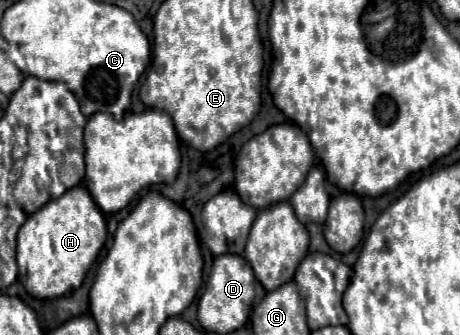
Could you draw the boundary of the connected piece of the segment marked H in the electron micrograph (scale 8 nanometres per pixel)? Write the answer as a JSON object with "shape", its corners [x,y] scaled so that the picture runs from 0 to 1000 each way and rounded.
{"shape":[[[183,558],[148,564],[130,594],[113,594],[87,630],[61,642],[37,701],[35,779],[43,839],[83,893],[157,881],[183,839],[191,803],[213,773],[230,719],[230,660]]]}

